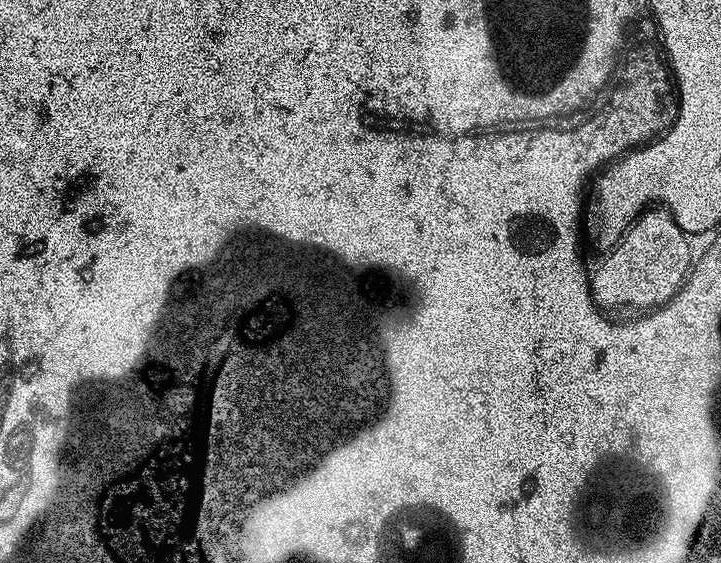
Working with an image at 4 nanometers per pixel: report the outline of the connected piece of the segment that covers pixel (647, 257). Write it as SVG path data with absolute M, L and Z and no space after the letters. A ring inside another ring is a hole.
M653 206L637 218L590 276L592 300L605 314L647 314L673 300L684 284L688 248L665 208Z

